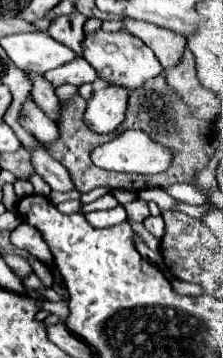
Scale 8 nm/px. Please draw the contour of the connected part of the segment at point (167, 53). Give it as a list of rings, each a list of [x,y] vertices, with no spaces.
[[[124,17],[122,21],[124,21],[126,31],[130,31],[134,37],[142,39],[154,51],[154,55],[162,63],[162,69],[174,67],[182,61],[186,39],[180,39],[180,35],[176,35],[172,31],[164,31],[160,27],[152,27],[144,21],[134,21],[128,17]]]

